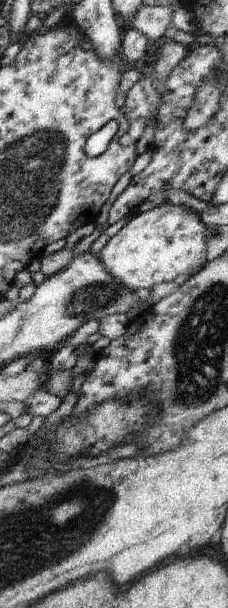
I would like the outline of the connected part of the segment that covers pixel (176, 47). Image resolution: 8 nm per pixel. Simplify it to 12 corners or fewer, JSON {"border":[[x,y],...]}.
{"border":[[165,37],[151,75],[162,97],[190,47]]}

